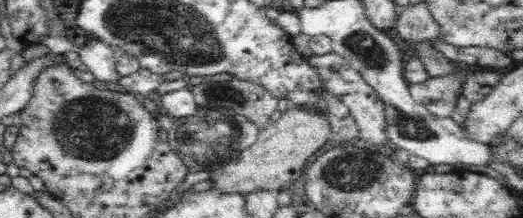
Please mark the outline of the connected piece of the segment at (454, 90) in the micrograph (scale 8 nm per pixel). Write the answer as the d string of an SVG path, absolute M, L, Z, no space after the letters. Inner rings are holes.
M457 75L430 76L424 83L409 84L409 92L430 113L448 117L456 107L456 99L461 96L462 83L463 79Z

